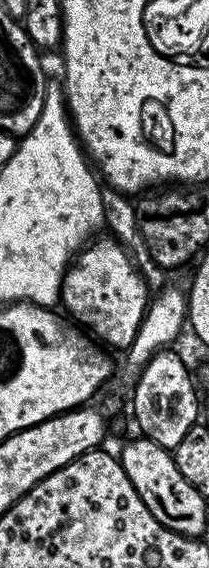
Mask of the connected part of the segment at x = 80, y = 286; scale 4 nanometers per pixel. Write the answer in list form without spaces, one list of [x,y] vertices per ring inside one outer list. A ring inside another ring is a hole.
[[[93,240],[75,254],[68,270],[64,272],[60,301],[68,308],[67,316],[77,326],[85,330],[88,328],[87,332],[105,346],[113,345],[124,351],[132,344],[143,322],[150,302],[150,290],[144,284],[140,270],[133,264],[127,250],[119,241],[107,240]]]

